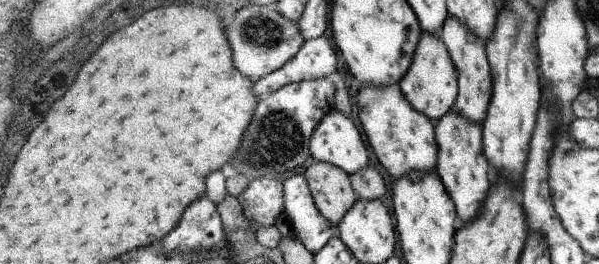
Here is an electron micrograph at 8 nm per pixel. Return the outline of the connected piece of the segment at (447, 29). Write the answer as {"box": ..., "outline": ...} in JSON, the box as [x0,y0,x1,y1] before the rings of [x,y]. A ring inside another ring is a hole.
{"box":[439,17,492,123],"outline":[[[451,17],[443,23],[439,37],[445,43],[449,57],[457,69],[458,94],[453,109],[461,117],[465,117],[473,123],[483,123],[492,96],[492,75],[489,55],[486,53],[486,42],[475,37],[475,33],[471,33],[471,29],[467,29],[467,25],[463,25],[463,21],[457,21],[455,17]]]}

